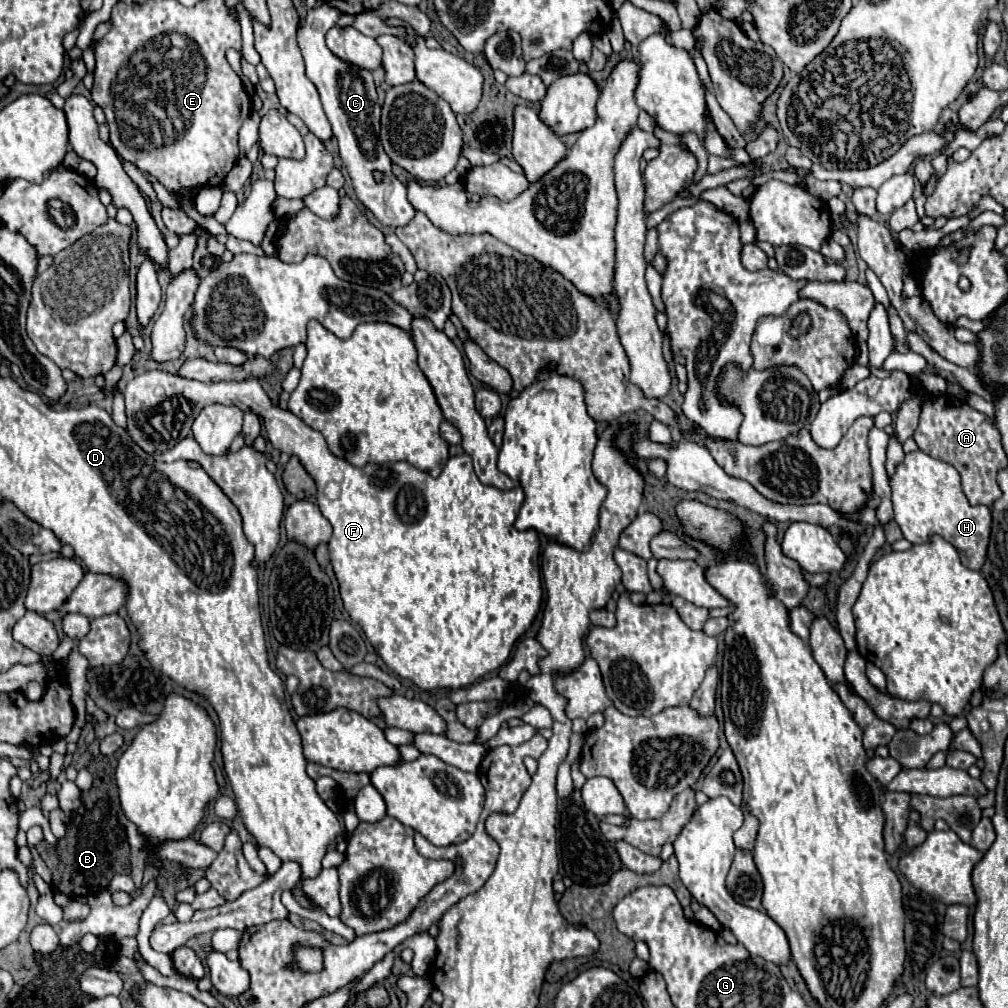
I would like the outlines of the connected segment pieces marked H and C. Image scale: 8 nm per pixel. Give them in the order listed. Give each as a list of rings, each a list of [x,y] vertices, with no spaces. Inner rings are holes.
[[[917,449],[913,453],[907,453],[903,463],[895,467],[889,485],[893,491],[895,521],[907,541],[911,541],[913,545],[925,543],[931,535],[939,533],[959,551],[961,563],[965,567],[975,571],[983,567],[991,533],[991,511],[987,507],[969,505],[955,467]]]
[[[327,3],[321,9],[309,9],[305,17],[299,19],[297,25],[297,41],[305,59],[307,77],[313,81],[321,95],[321,103],[325,109],[325,115],[333,127],[333,135],[339,143],[339,153],[343,159],[343,165],[351,177],[353,189],[357,199],[375,215],[375,219],[383,225],[389,225],[391,229],[407,225],[415,209],[407,201],[407,187],[395,177],[391,159],[381,147],[379,141],[379,119],[381,119],[381,105],[377,101],[377,91],[373,83],[373,75],[367,69],[361,69],[357,65],[351,65],[337,55],[329,51],[325,45],[323,33],[333,27],[339,21],[339,11],[329,7]],[[375,171],[383,173],[383,179],[375,179]]]

